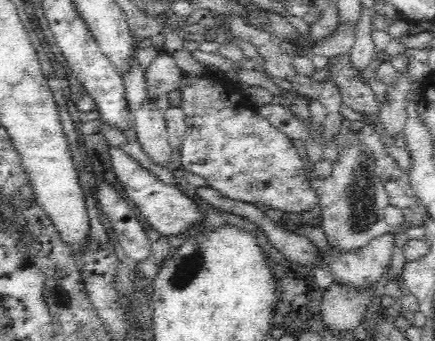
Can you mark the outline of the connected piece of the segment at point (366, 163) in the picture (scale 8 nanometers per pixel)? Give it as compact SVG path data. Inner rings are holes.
M342 124L338 140L322 149L324 157L333 162L332 174L323 181L312 175L308 181L319 196L318 214L327 243L342 251L358 251L374 239L398 232L384 219L386 208L390 205L389 198L376 172L377 160L362 139L362 129L351 131ZM357 133L358 138L355 137Z

